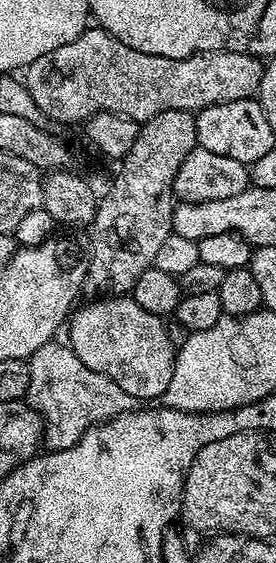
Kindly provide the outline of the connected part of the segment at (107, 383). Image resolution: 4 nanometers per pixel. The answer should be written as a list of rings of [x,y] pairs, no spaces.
[[[59,341],[46,343],[27,362],[30,383],[25,401],[46,425],[43,445],[47,451],[72,448],[90,427],[95,427],[113,416],[123,415],[138,406],[139,401],[125,393],[112,378],[89,369],[72,353],[70,346],[61,345]]]

